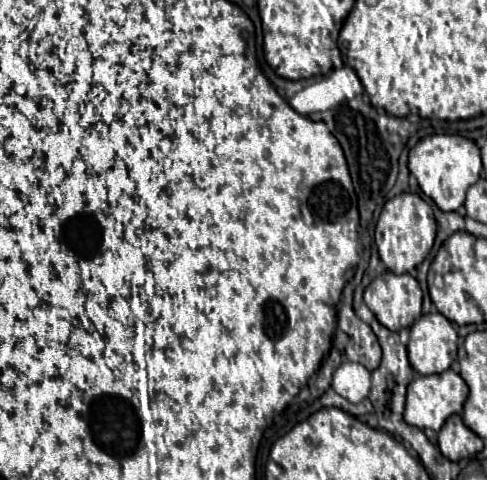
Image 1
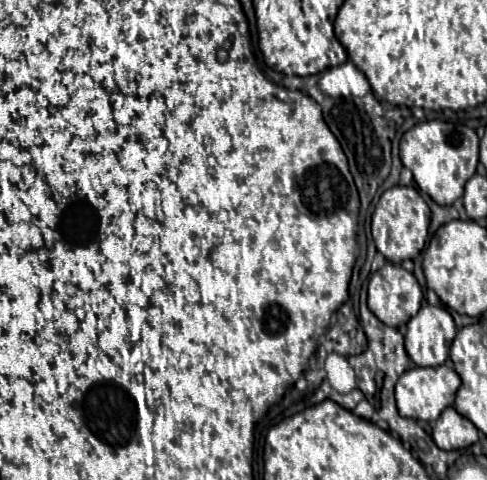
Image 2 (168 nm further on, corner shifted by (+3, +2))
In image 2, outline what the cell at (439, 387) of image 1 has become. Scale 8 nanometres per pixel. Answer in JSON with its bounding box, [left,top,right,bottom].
[395,365,461,423]

